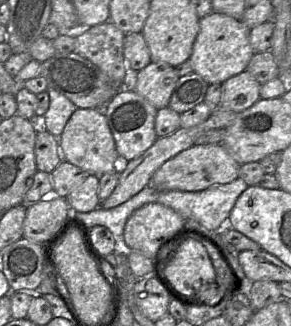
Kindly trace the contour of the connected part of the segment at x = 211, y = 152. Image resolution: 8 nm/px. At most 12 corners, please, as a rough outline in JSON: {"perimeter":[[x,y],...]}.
{"perimeter":[[194,144],[167,160],[148,186],[197,192],[239,177],[221,144]]}

